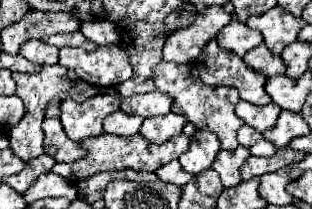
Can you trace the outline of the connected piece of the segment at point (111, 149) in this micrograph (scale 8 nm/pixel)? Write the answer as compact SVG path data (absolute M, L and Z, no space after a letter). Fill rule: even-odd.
M103 133L99 137L83 139L81 145L87 149L87 155L83 159L77 159L77 161L71 161L71 163L57 163L51 171L61 175L63 179L67 179L71 183L87 179L87 177L91 177L91 175L95 175L99 171L119 171L119 169L155 171L161 165L165 165L165 163L169 163L173 159L179 159L179 155L189 149L189 137L181 133L177 137L171 137L165 143L153 143L153 141L147 141L141 133L135 133L133 137L119 137L119 135Z

